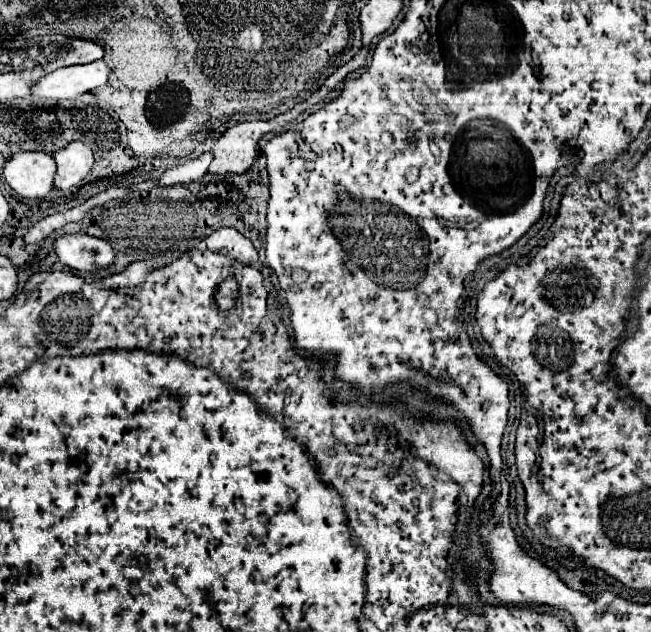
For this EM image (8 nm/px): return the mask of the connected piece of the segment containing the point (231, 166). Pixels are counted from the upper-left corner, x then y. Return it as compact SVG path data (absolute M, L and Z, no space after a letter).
M276 118L250 120L230 126L212 146L214 160L208 166L210 174L242 174L256 160L256 148L264 132L276 130Z

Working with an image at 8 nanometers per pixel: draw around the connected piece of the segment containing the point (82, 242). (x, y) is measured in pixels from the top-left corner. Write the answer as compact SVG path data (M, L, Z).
M58 234L54 240L54 252L62 264L80 272L108 268L116 256L106 240L88 234Z

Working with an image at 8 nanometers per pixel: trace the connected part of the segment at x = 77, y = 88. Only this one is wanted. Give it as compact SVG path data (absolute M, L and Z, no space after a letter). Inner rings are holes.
M96 60L82 66L66 66L42 76L36 84L30 86L30 90L38 98L52 98L52 100L76 98L84 92L92 92L94 88L104 86L108 74L110 68L106 66L104 60Z

